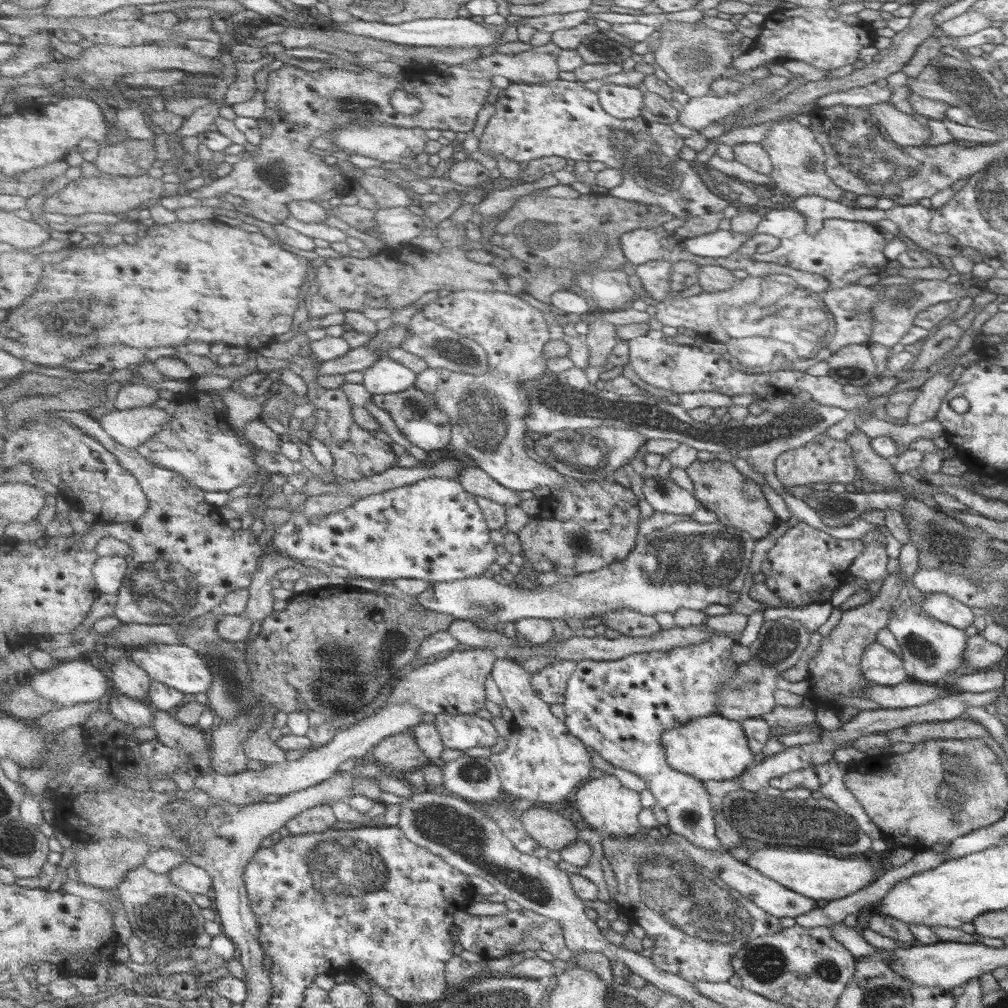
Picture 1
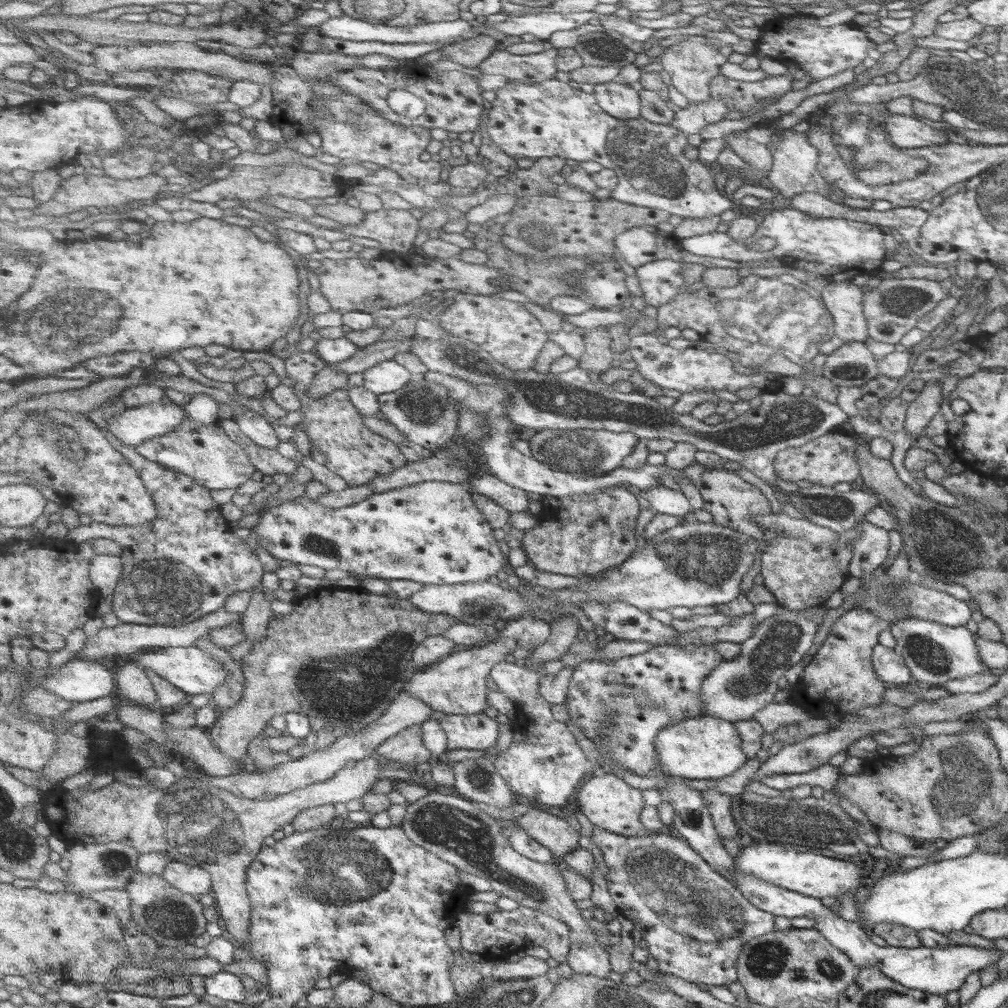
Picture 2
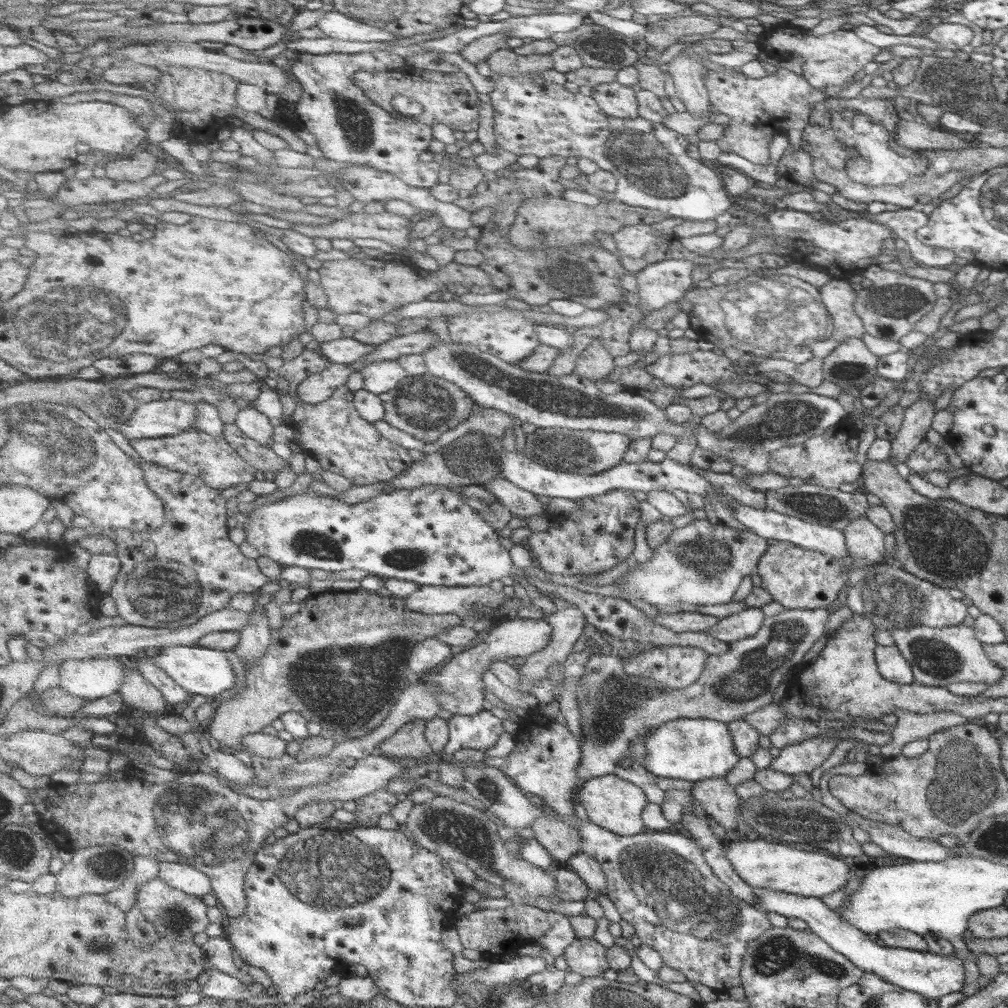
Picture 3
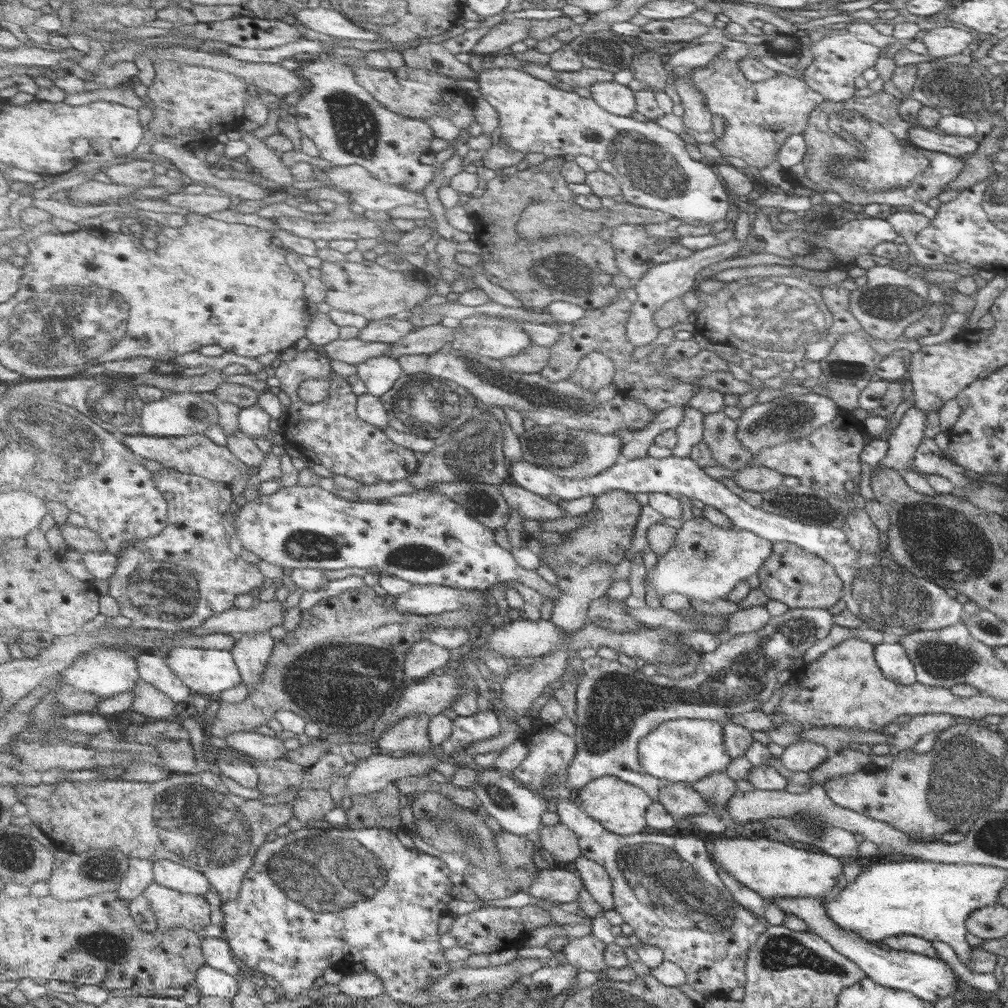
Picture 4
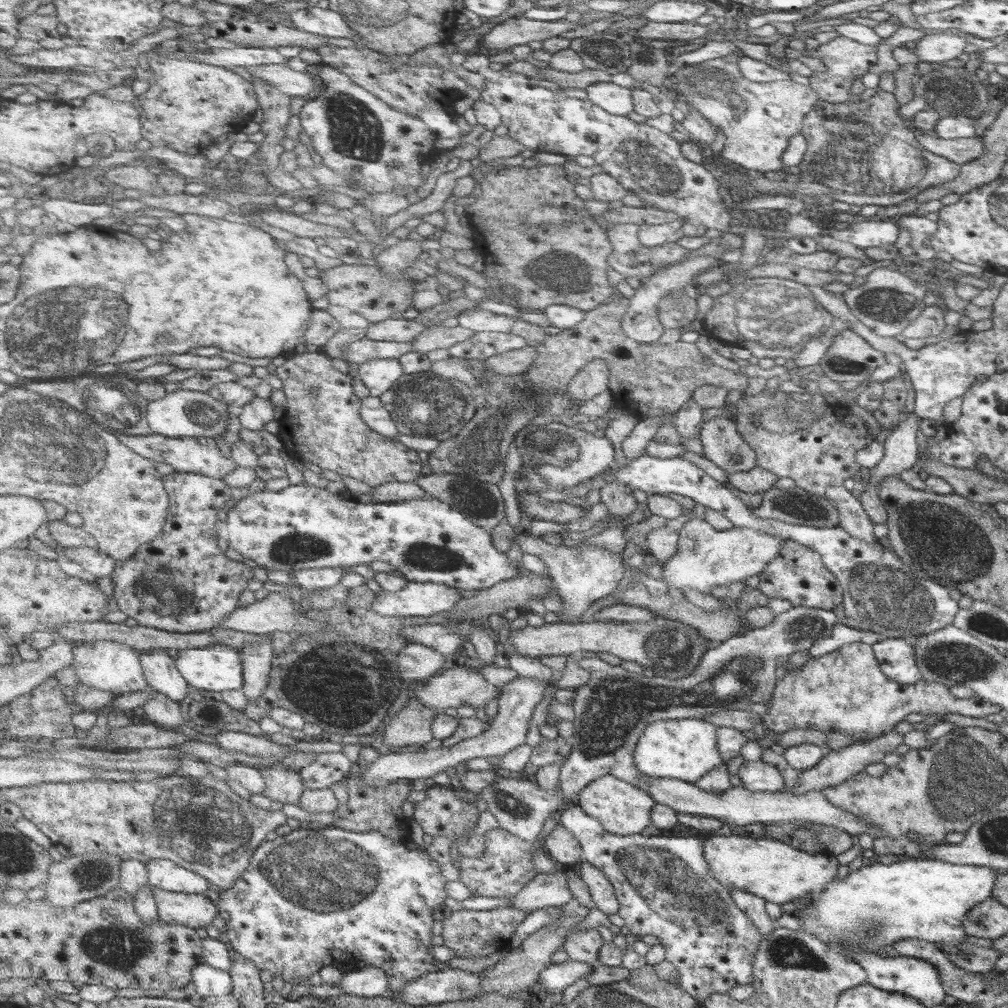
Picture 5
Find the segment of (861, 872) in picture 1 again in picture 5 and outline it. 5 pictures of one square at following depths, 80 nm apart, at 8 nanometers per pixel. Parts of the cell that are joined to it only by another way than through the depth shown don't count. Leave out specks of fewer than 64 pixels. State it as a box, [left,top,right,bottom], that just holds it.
[704,835,838,904]

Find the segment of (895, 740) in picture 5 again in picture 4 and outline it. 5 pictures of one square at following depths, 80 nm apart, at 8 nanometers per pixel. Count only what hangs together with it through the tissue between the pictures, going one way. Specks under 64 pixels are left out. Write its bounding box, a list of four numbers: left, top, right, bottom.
[811,749,871,786]

